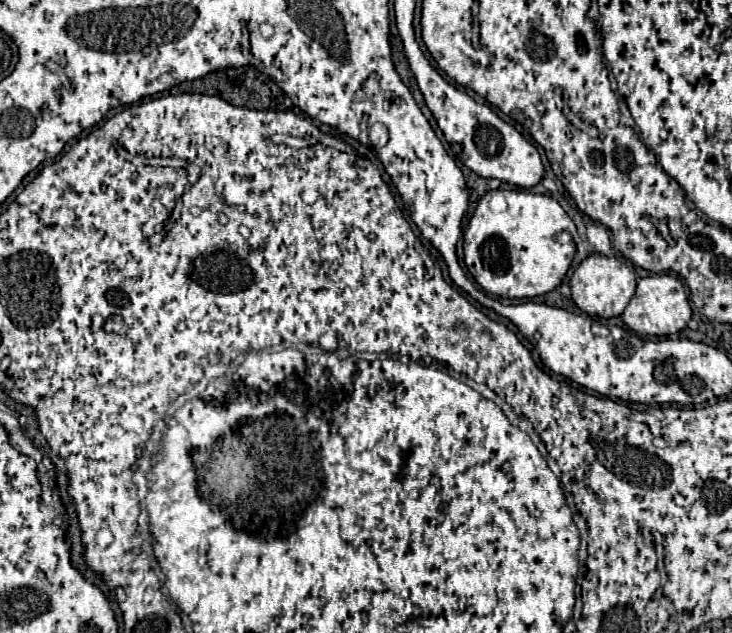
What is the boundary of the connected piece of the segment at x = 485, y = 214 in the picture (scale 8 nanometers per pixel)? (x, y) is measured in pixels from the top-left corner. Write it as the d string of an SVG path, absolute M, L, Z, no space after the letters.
M492 190L480 198L464 232L464 262L480 288L500 298L534 298L554 290L576 254L576 226L546 194Z

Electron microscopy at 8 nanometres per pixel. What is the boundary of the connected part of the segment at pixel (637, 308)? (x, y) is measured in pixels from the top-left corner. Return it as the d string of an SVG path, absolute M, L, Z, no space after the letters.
M654 274L640 278L638 288L626 306L622 320L628 328L632 328L638 334L648 334L648 336L666 336L666 334L676 334L686 328L688 320L692 316L688 296L684 290L684 284L678 276L670 274Z

